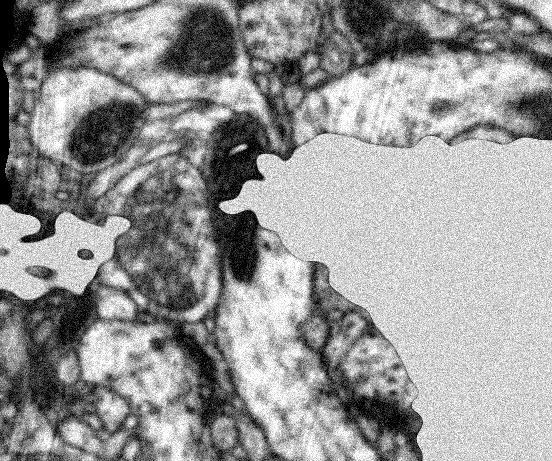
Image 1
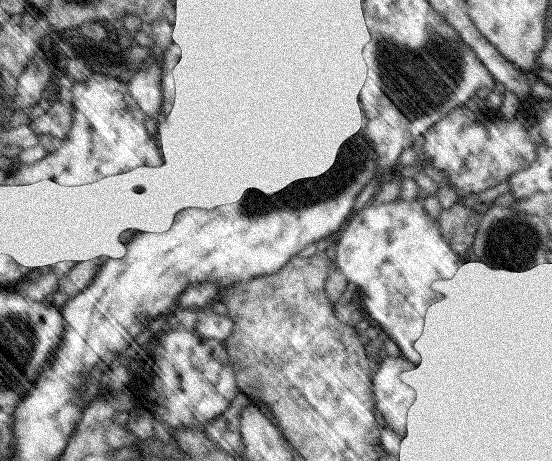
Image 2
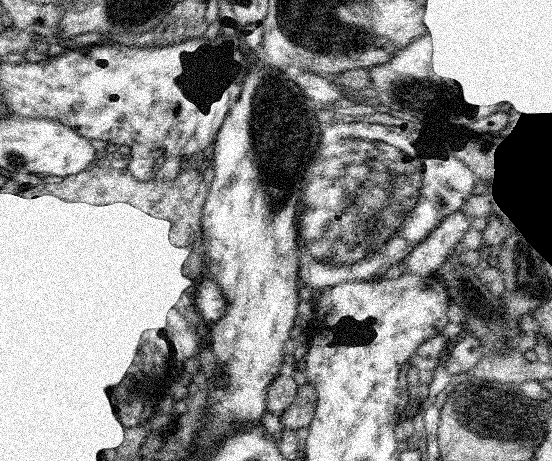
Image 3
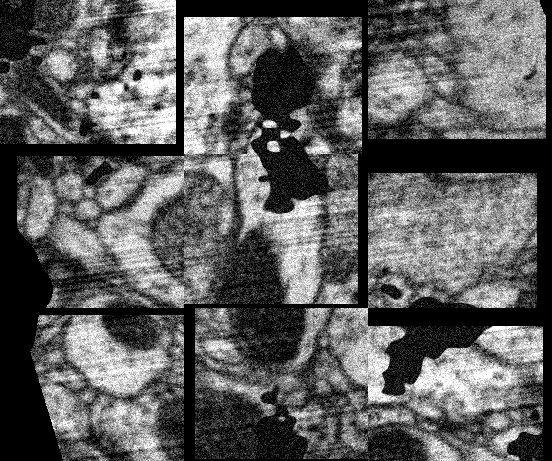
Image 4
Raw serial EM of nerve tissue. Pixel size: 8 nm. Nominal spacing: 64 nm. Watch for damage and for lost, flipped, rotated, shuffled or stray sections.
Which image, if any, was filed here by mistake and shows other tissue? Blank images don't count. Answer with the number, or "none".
none

